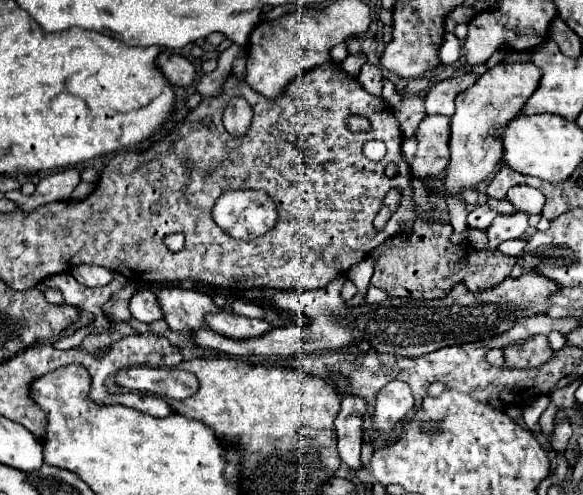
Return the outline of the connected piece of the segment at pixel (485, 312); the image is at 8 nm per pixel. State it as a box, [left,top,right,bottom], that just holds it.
[191,272,561,358]

